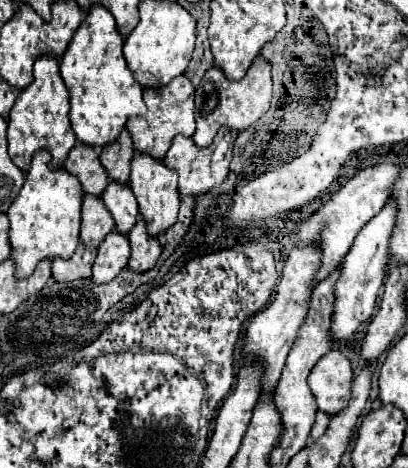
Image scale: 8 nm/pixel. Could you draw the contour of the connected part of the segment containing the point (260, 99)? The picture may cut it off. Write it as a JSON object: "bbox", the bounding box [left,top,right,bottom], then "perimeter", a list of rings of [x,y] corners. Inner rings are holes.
{"bbox":[194,56,272,146],"perimeter":[[[258,56],[252,66],[248,68],[246,76],[242,80],[228,80],[224,72],[218,66],[212,66],[206,70],[204,78],[200,80],[196,88],[196,132],[194,142],[198,146],[208,146],[220,126],[230,126],[232,130],[244,130],[250,124],[254,124],[262,114],[268,112],[270,100],[272,100],[272,76],[270,76],[272,64]]]}

